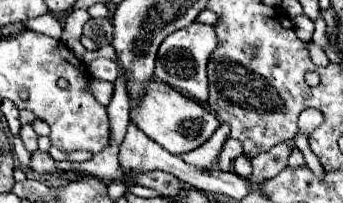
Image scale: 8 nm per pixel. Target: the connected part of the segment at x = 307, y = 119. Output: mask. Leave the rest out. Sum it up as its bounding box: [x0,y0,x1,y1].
[298,108,323,134]

